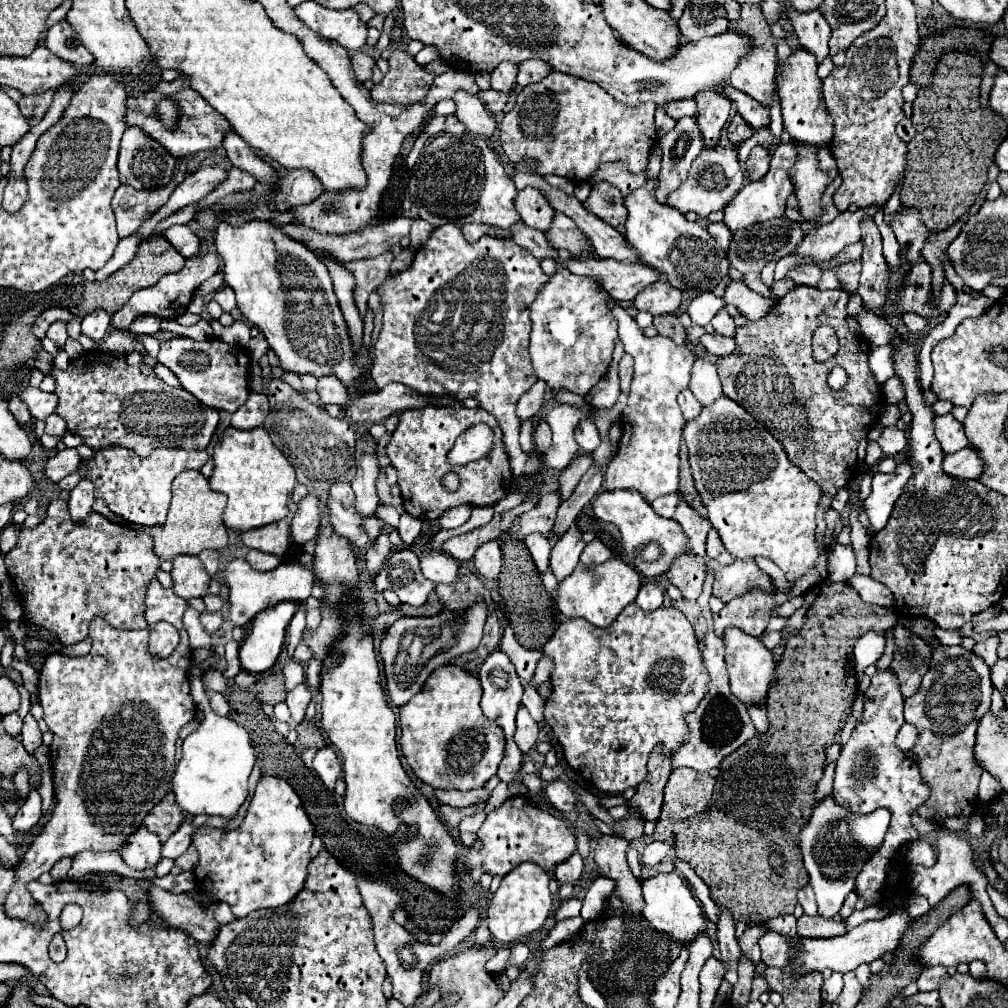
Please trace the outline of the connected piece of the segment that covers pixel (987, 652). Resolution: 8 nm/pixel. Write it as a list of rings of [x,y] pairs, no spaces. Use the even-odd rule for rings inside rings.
[[[996,636],[986,638],[984,642],[978,642],[978,644],[974,646],[974,654],[978,654],[980,658],[984,658],[984,662],[986,662],[988,666],[992,666],[992,664],[998,660],[998,656],[996,656],[998,642],[1000,642],[1000,640],[998,640]]]

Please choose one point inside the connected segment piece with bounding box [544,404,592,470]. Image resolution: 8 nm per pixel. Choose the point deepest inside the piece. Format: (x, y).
(563, 419)

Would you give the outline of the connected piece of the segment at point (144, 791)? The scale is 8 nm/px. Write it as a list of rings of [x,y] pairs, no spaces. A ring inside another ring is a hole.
[[[158,578],[150,580],[144,612],[146,622],[154,624],[166,620],[180,632],[180,644],[170,658],[154,660],[148,654],[148,630],[120,630],[110,626],[102,616],[96,616],[90,622],[88,638],[92,640],[92,650],[86,656],[70,658],[64,654],[50,654],[46,658],[40,670],[38,704],[42,706],[44,720],[54,734],[50,744],[50,764],[54,774],[56,806],[42,832],[26,850],[22,864],[16,866],[16,886],[4,902],[4,910],[10,918],[26,920],[32,926],[44,925],[46,915],[24,886],[30,880],[38,880],[44,872],[50,872],[58,858],[74,858],[86,850],[120,854],[128,838],[142,826],[148,812],[170,792],[176,768],[174,744],[180,728],[196,716],[196,704],[192,702],[188,680],[192,650],[188,644],[188,634],[182,626],[184,610],[186,602],[176,596],[172,588],[164,588]]]

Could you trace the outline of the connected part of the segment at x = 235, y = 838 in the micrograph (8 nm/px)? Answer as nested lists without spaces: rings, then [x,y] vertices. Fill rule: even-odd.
[[[262,776],[250,802],[248,816],[236,830],[200,826],[192,836],[200,862],[196,890],[218,902],[226,902],[236,918],[254,910],[288,904],[306,882],[310,862],[310,844],[314,826],[310,824],[294,788],[282,778]]]

